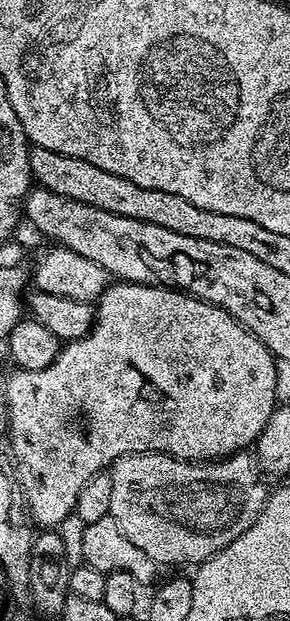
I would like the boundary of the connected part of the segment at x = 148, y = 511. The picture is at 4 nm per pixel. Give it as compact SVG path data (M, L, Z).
M245 451L234 453L232 457L219 461L206 461L204 463L181 461L179 458L169 457L165 453L128 453L113 462L108 474L111 479L109 516L115 519L115 523L119 523L119 531L123 531L123 535L127 535L127 539L131 539L131 543L135 543L135 547L139 547L139 551L145 552L158 567L165 567L165 565L196 567L207 558L215 556L223 547L227 547L227 543L239 539L239 535L243 535L243 531L247 531L251 527L251 523L255 523L255 519L263 511L265 501L270 494L270 490L265 489L264 479L266 480L266 478L263 476L262 470L256 460Z

